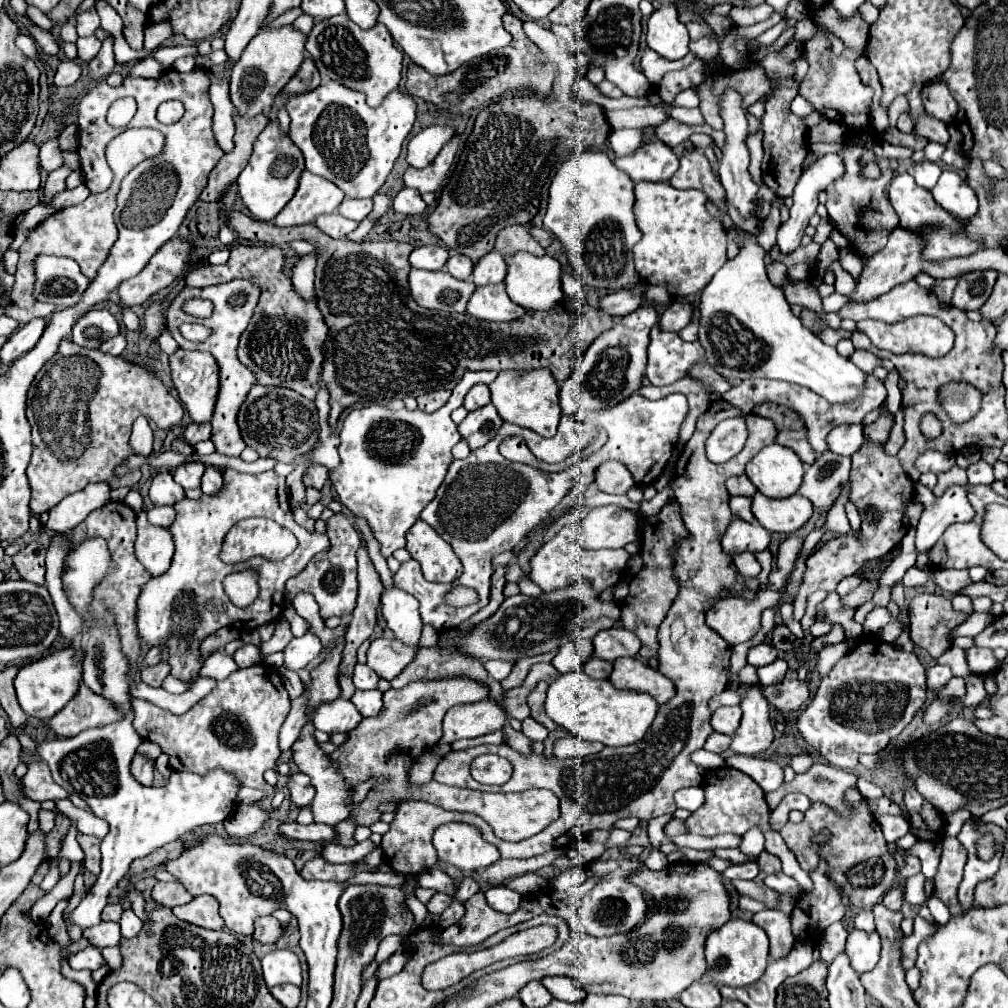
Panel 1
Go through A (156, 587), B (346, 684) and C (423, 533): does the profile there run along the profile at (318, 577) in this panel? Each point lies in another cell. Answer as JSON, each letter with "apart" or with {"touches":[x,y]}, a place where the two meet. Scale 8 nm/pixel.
{"A":{"touches":[305,565]},"B":{"touches":[356,580]},"C":"apart"}

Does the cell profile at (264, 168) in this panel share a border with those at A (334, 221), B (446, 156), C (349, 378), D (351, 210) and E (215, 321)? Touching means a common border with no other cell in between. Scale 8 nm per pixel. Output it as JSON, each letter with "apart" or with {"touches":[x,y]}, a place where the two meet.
{"A":"apart","B":"apart","C":{"touches":[261,220]},"D":"apart","E":"apart"}

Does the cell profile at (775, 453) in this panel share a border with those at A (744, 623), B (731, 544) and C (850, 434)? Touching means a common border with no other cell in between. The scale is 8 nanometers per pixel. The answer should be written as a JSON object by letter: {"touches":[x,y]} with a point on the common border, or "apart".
{"A":"apart","B":"apart","C":"apart"}

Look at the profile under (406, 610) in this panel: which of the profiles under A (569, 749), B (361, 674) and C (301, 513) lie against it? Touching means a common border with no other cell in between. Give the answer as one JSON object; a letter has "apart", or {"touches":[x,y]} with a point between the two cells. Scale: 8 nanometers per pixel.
{"A":"apart","B":"apart","C":"apart"}

